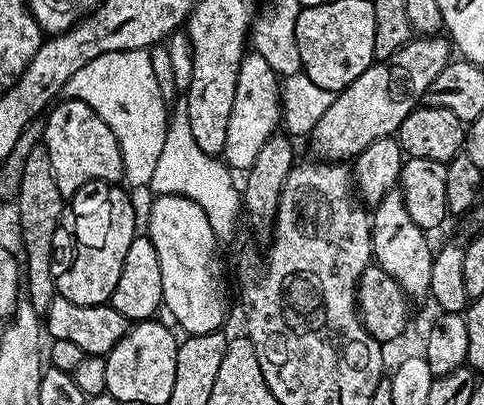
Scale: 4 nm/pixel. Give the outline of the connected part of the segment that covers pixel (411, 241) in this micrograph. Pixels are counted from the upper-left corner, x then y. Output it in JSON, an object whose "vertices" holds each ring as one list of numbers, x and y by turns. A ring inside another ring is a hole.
{"vertices":[[400,191,388,192,371,212,373,230,373,260,376,267,387,270,395,282,410,298,429,296,431,286,431,266,433,265,434,245,429,245,426,229,415,226,409,208,405,205,404,195]]}

